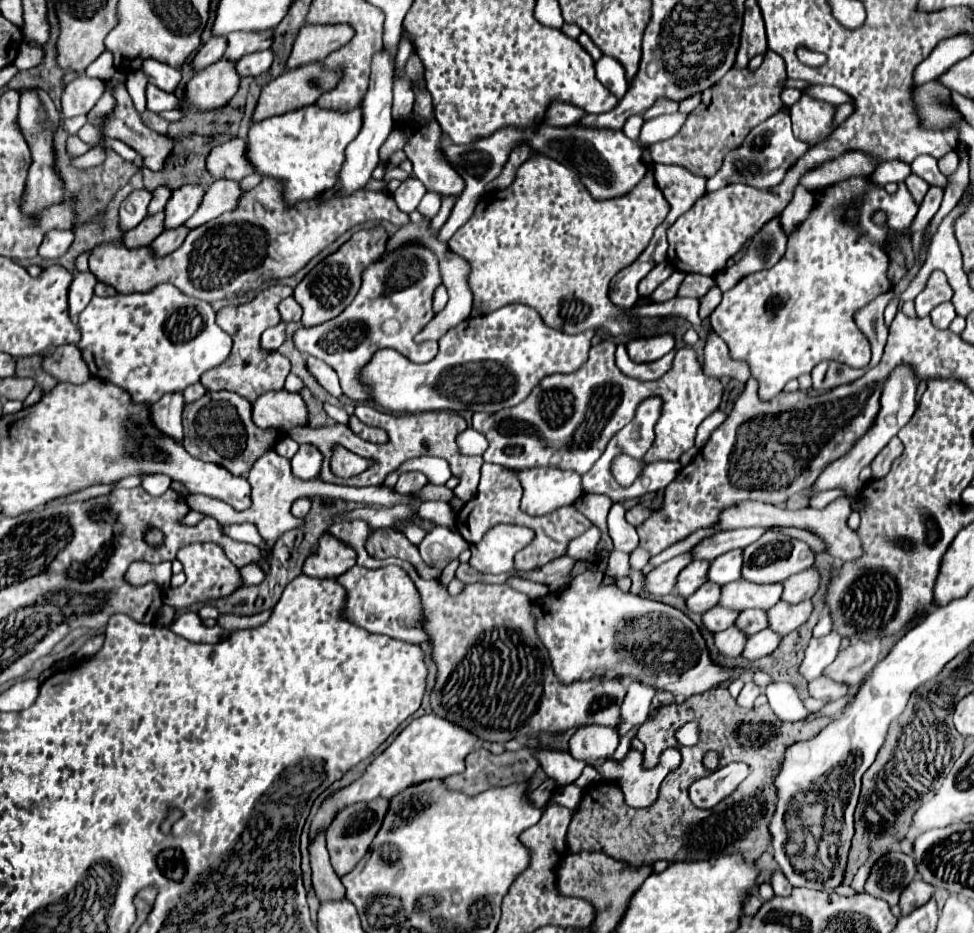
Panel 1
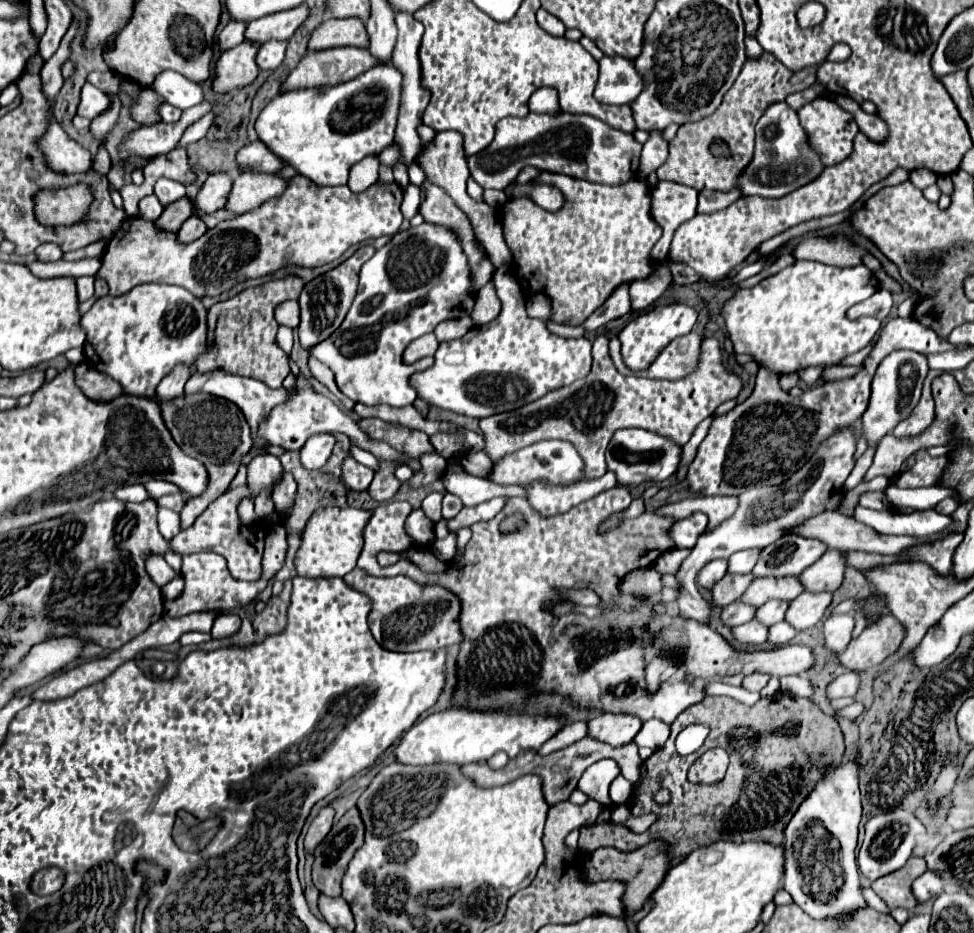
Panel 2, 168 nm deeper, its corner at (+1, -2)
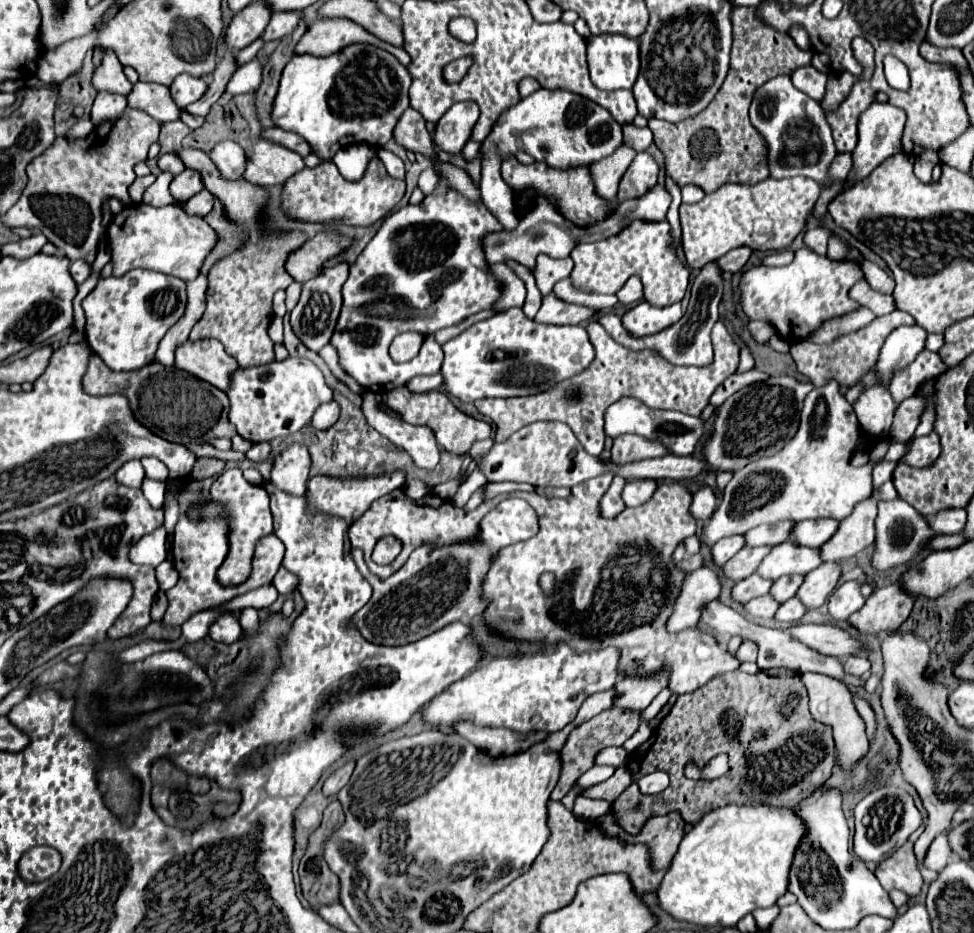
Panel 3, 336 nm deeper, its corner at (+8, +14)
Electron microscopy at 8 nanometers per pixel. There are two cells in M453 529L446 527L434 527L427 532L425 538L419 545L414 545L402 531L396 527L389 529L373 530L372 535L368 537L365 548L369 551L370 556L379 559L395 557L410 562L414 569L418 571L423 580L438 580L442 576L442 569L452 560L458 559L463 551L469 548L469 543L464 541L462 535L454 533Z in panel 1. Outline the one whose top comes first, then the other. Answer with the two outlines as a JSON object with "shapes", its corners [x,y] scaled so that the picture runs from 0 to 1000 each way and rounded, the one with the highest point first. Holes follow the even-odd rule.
{"shapes":[[[[407,565],[383,568],[375,587],[380,596],[389,599],[406,597],[421,602],[434,622],[450,622],[454,617],[453,609],[446,609],[435,603],[429,584],[423,583],[413,569]]],[[[446,565],[438,570],[429,584],[436,605],[455,610],[482,587],[482,582],[476,580],[474,573],[466,571],[464,568],[458,565]]]]}

